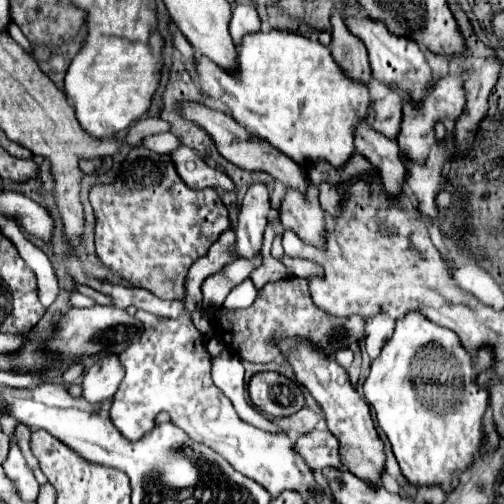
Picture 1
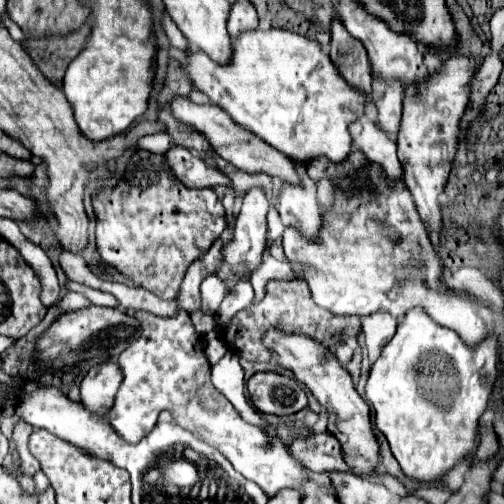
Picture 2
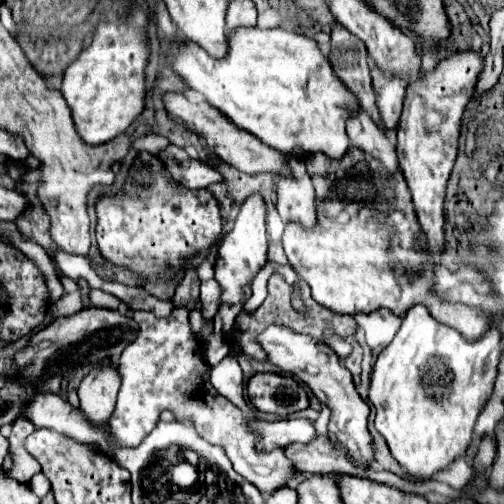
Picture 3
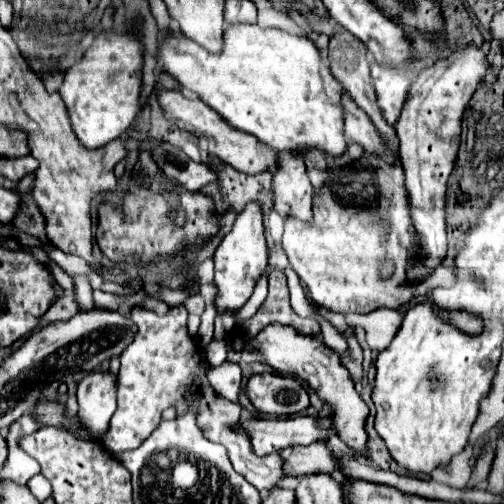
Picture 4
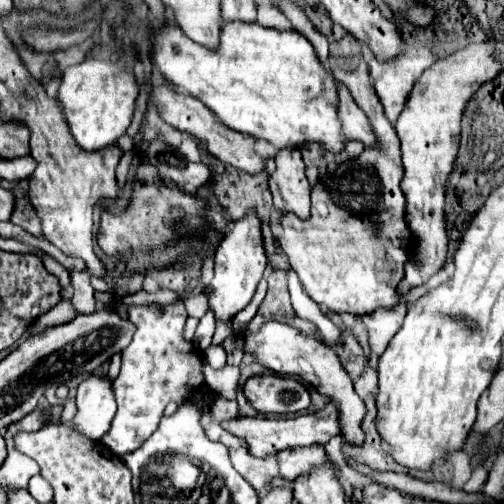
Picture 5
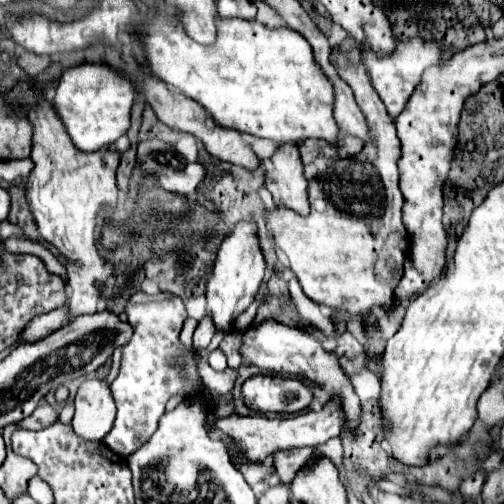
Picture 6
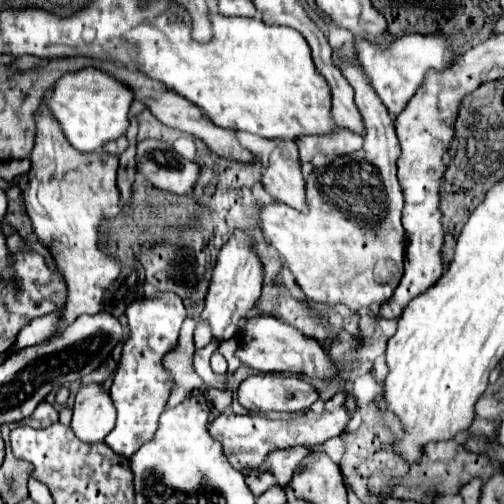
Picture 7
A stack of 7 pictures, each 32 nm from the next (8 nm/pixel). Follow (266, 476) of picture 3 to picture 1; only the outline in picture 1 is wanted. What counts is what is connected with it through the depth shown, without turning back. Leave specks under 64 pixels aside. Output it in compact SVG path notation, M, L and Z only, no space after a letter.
M138 310L136 318L144 324L144 334L120 354L126 376L114 394L110 408L110 420L126 440L140 440L154 428L156 416L168 412L172 422L188 432L192 440L220 452L234 470L260 482L272 498L284 490L296 490L304 496L324 492L324 488L316 484L314 472L292 450L294 442L288 436L270 434L246 424L236 414L232 402L214 386L210 378L210 356L202 344L202 334L194 328L188 312L180 318L158 318Z

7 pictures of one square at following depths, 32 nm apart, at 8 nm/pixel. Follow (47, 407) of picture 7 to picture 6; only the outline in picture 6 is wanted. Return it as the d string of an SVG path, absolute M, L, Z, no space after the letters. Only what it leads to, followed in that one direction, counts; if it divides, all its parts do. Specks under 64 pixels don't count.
M42 404L32 412L32 424L54 424L58 420L58 412L50 404Z

